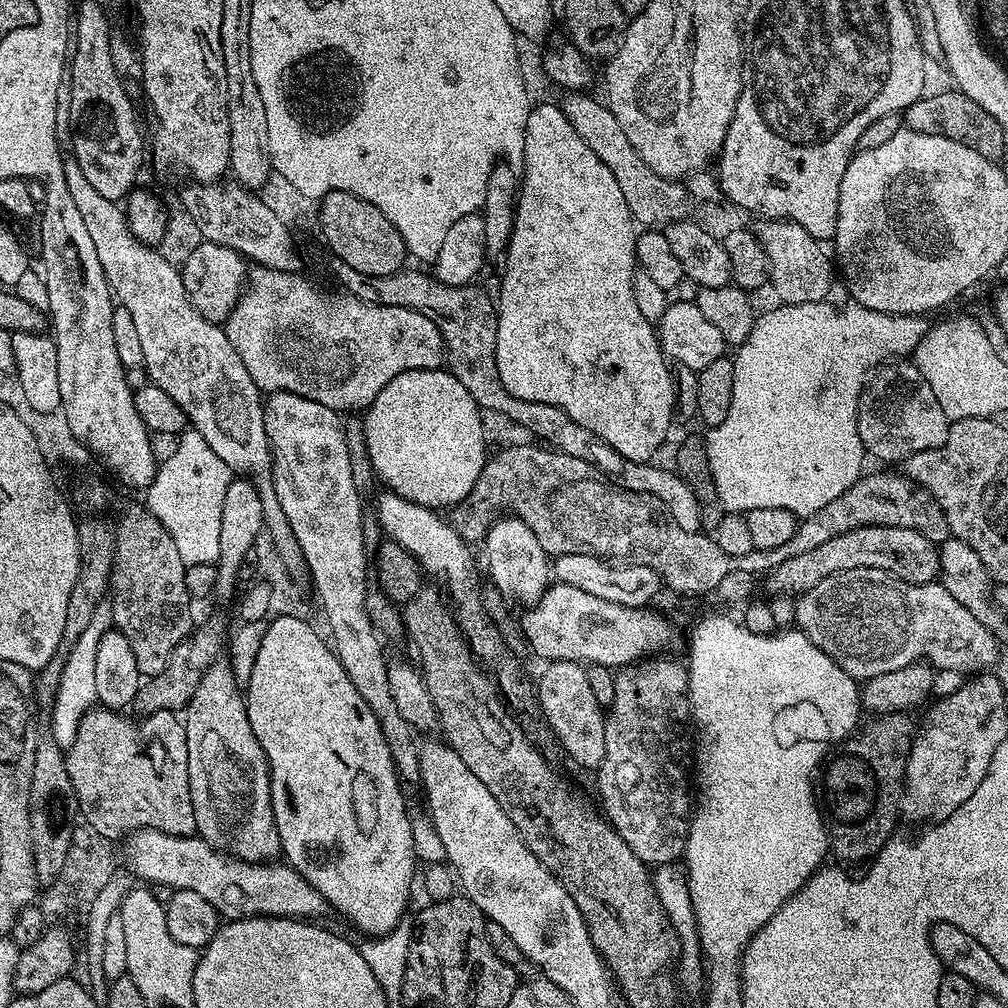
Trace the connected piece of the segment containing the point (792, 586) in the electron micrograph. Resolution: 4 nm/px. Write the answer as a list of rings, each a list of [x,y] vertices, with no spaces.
[[[871,524],[865,528],[855,528],[838,534],[830,538],[830,542],[822,542],[822,546],[814,546],[814,550],[806,550],[806,554],[798,554],[782,562],[767,573],[766,580],[776,592],[803,594],[818,586],[822,578],[830,578],[842,570],[859,568],[889,572],[902,582],[931,584],[940,574],[940,550],[937,545],[928,541],[926,534],[918,534],[918,530],[906,530],[902,526]]]

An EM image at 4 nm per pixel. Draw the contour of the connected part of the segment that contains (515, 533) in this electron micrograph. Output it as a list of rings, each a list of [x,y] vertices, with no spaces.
[[[511,514],[501,515],[488,528],[482,541],[484,556],[488,559],[488,572],[492,575],[495,591],[509,601],[517,600],[523,606],[537,604],[544,597],[544,591],[550,587],[550,557],[546,550],[542,550],[542,542],[534,538],[534,530],[526,526],[517,516]]]

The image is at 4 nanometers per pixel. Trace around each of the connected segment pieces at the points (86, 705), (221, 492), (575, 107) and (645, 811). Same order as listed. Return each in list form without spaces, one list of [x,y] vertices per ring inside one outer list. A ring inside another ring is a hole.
[[[102,606],[98,610],[94,610],[94,618],[90,618],[86,630],[82,630],[82,638],[78,638],[78,642],[74,642],[74,646],[67,649],[60,684],[56,687],[56,698],[50,705],[50,711],[52,711],[50,735],[59,748],[65,750],[69,748],[74,742],[74,734],[78,734],[78,722],[82,722],[84,715],[92,711],[97,703],[94,669],[98,642],[102,642],[105,634],[113,631],[113,628],[111,607]]]
[[[185,430],[179,433],[176,442],[176,449],[165,460],[163,457],[156,477],[146,489],[146,508],[164,524],[170,538],[174,538],[174,546],[178,546],[185,565],[216,564],[220,559],[218,534],[222,530],[222,498],[226,498],[226,486],[230,486],[234,473],[210,450],[202,434]]]
[[[580,90],[569,91],[565,95],[568,97],[562,100],[564,113],[566,118],[570,118],[570,126],[578,130],[582,142],[586,142],[586,146],[590,146],[590,150],[594,150],[594,154],[602,158],[610,174],[614,174],[622,189],[622,198],[626,198],[626,206],[630,206],[633,221],[640,226],[667,226],[685,219],[689,215],[688,204],[690,205],[685,185],[654,174],[654,170],[650,170],[650,166],[646,166],[646,162],[638,158],[638,150],[630,146],[630,138],[626,138],[622,125],[618,123],[618,118],[614,118],[607,103],[603,99],[595,100],[592,96],[584,95],[588,94]]]
[[[660,658],[656,659],[658,661],[652,662],[653,660],[647,662],[637,663],[635,666],[625,667],[623,670],[617,671],[615,673],[615,680],[613,682],[614,686],[614,702],[613,704],[606,710],[606,715],[604,717],[604,737],[606,738],[606,750],[604,751],[604,757],[602,758],[602,762],[600,763],[599,768],[595,769],[594,776],[596,776],[596,788],[600,791],[600,804],[604,809],[602,809],[603,815],[606,817],[609,824],[611,824],[612,829],[615,830],[618,835],[623,838],[626,842],[626,846],[630,846],[630,850],[634,850],[634,854],[638,854],[638,858],[646,865],[649,866],[659,866],[661,864],[676,864],[677,861],[681,859],[684,855],[684,847],[686,846],[686,842],[688,841],[688,822],[694,811],[693,805],[690,803],[690,796],[688,800],[688,784],[690,788],[690,780],[684,777],[684,768],[680,765],[680,759],[684,756],[684,736],[680,731],[684,728],[684,723],[687,725],[690,720],[690,705],[688,703],[688,673],[686,671],[685,665],[683,663],[675,664],[672,660],[662,660]]]

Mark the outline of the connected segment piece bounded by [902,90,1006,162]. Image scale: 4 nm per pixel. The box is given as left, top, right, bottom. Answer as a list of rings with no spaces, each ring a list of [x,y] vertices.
[[[959,90],[952,92],[936,92],[933,96],[929,94],[921,95],[920,99],[914,101],[910,107],[904,109],[902,113],[902,124],[909,132],[918,134],[934,134],[942,138],[950,138],[954,142],[962,142],[970,146],[970,150],[978,150],[982,158],[987,160],[1003,161],[1004,144],[1006,137],[1002,134],[1002,126],[994,122],[978,102],[971,98],[966,98]]]

